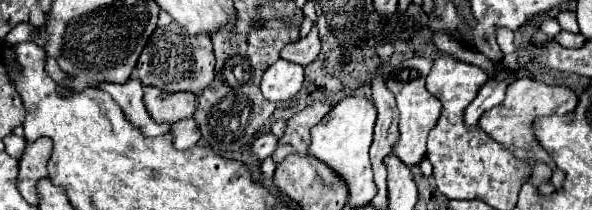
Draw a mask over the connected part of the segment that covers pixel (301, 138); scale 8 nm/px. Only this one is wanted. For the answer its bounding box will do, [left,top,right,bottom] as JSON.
[273,104,331,164]

